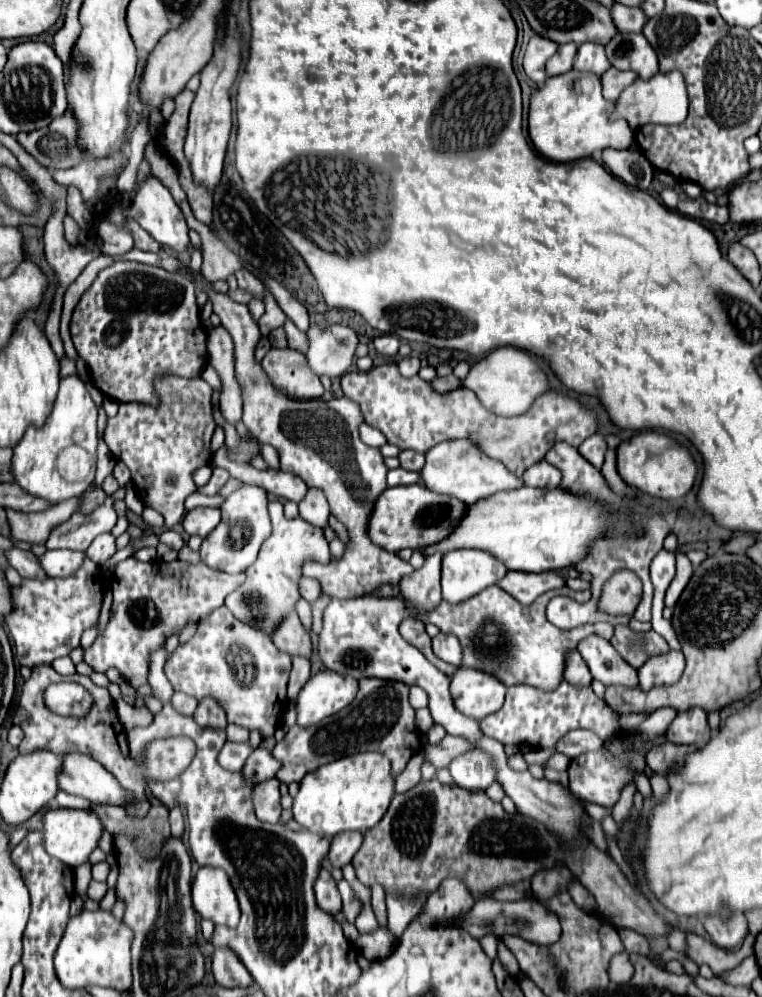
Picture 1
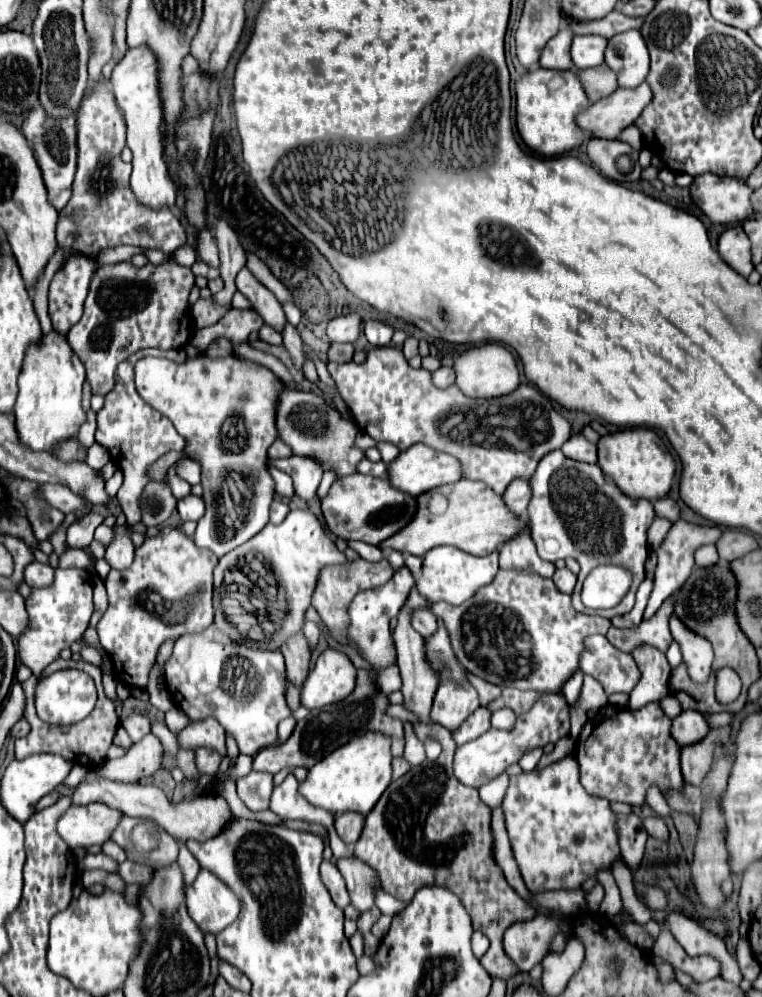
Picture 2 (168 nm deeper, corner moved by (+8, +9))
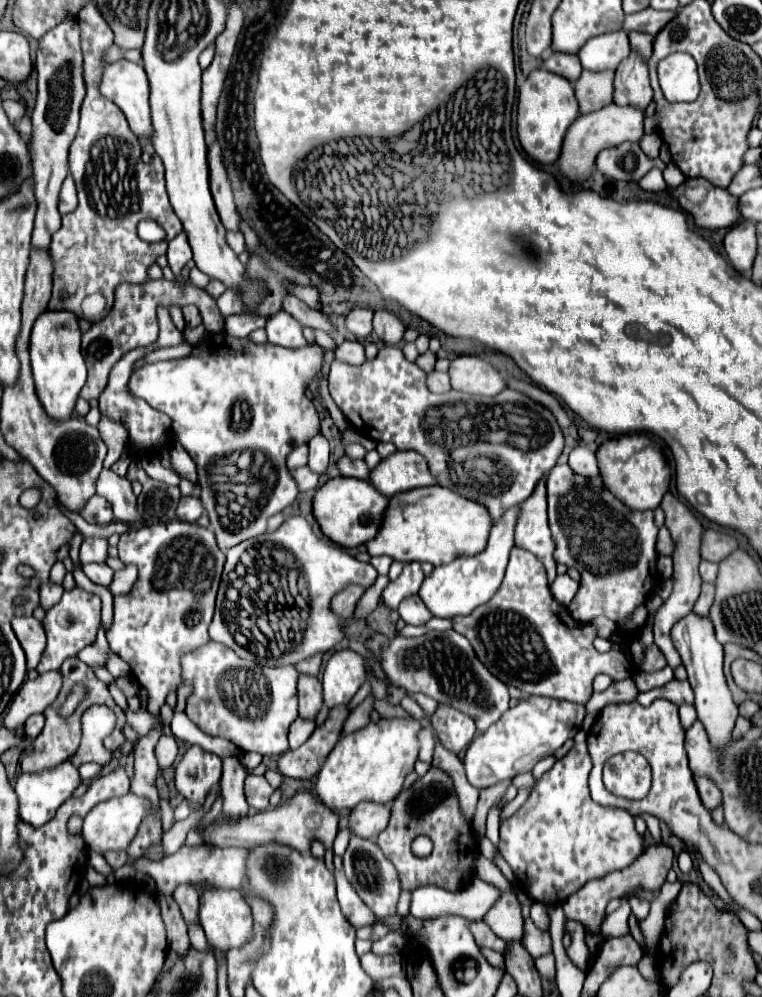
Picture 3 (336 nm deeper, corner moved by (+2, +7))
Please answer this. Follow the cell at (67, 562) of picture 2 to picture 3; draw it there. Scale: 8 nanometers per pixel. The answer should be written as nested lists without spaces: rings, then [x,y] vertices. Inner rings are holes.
[[[92,562],[92,564],[82,564],[82,570],[84,570],[84,574],[92,580],[92,582],[96,582],[96,584],[100,584],[100,586],[110,586],[110,582],[112,582],[112,568],[110,566],[106,566],[106,564],[96,564],[96,562]]]

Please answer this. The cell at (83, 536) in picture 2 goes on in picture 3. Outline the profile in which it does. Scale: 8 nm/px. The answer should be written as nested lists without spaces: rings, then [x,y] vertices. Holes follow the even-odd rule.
[[[86,536],[80,548],[80,562],[104,562],[108,556],[108,540],[98,536]]]

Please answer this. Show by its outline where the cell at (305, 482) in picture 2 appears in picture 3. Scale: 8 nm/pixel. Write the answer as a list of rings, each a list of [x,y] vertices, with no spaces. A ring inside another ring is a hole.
[[[316,434],[310,442],[308,442],[308,448],[310,448],[310,456],[308,456],[308,468],[322,476],[326,474],[328,470],[328,458],[330,458],[330,448],[328,448],[328,440],[322,436],[322,434]]]

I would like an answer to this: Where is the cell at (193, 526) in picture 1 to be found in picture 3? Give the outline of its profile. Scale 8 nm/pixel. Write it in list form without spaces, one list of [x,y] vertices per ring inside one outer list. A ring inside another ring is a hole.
[[[186,496],[186,498],[182,498],[180,504],[178,504],[176,514],[184,522],[198,522],[198,518],[204,514],[200,498],[198,496]]]

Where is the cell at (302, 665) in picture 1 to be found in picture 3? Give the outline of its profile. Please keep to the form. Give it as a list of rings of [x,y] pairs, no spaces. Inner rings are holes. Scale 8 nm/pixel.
[[[298,716],[298,718],[292,722],[292,726],[290,726],[290,734],[288,734],[290,750],[296,750],[298,746],[302,746],[302,744],[310,738],[310,734],[314,732],[314,728],[316,728],[314,720],[304,720],[304,718]]]

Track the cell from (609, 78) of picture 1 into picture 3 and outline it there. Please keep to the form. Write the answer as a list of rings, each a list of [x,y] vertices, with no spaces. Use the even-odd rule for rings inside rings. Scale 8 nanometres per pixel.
[[[584,70],[574,84],[580,114],[588,114],[608,106],[614,100],[614,72],[588,72]]]

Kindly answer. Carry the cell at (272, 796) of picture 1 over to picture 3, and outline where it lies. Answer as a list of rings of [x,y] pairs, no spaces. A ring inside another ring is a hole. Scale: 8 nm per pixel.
[[[246,776],[246,784],[244,784],[244,794],[246,794],[246,802],[250,808],[254,810],[266,810],[270,806],[270,796],[272,796],[274,788],[268,784],[268,780],[264,776]]]

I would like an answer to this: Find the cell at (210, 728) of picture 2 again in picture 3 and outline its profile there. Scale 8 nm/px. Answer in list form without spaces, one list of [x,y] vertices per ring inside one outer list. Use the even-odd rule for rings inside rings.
[[[224,756],[222,766],[224,766],[224,774],[222,774],[224,780],[220,782],[222,796],[224,796],[222,812],[230,818],[238,818],[248,812],[248,804],[244,798],[246,768],[240,764],[236,756]]]

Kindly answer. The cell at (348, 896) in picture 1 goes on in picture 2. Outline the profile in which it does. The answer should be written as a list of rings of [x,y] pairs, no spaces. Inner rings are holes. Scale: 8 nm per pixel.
[[[356,856],[350,858],[338,858],[338,870],[342,872],[346,880],[346,888],[352,898],[352,906],[360,912],[366,912],[374,906],[374,888],[380,886],[378,874],[374,868],[370,868],[366,862],[362,862]],[[374,884],[374,886],[372,886]]]

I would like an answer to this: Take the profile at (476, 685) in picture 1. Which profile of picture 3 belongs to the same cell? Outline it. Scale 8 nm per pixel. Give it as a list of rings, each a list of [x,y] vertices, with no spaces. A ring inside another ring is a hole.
[[[440,704],[432,714],[432,728],[436,730],[440,742],[452,752],[464,750],[476,734],[472,718],[446,704]]]

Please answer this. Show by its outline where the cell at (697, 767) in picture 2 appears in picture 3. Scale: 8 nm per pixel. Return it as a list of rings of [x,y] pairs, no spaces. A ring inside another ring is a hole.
[[[694,776],[696,780],[696,786],[698,786],[698,792],[700,792],[700,798],[702,798],[702,804],[712,810],[716,806],[722,804],[722,794],[720,794],[720,788],[716,786],[716,782],[712,782],[710,778],[704,778],[702,776]]]

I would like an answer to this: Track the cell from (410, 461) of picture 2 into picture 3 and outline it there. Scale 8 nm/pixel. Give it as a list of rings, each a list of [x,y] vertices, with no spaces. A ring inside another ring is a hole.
[[[412,450],[394,452],[384,458],[370,474],[370,482],[380,494],[392,498],[394,494],[408,492],[414,488],[426,488],[438,484],[434,474],[428,470],[428,462],[424,462],[422,454]]]

